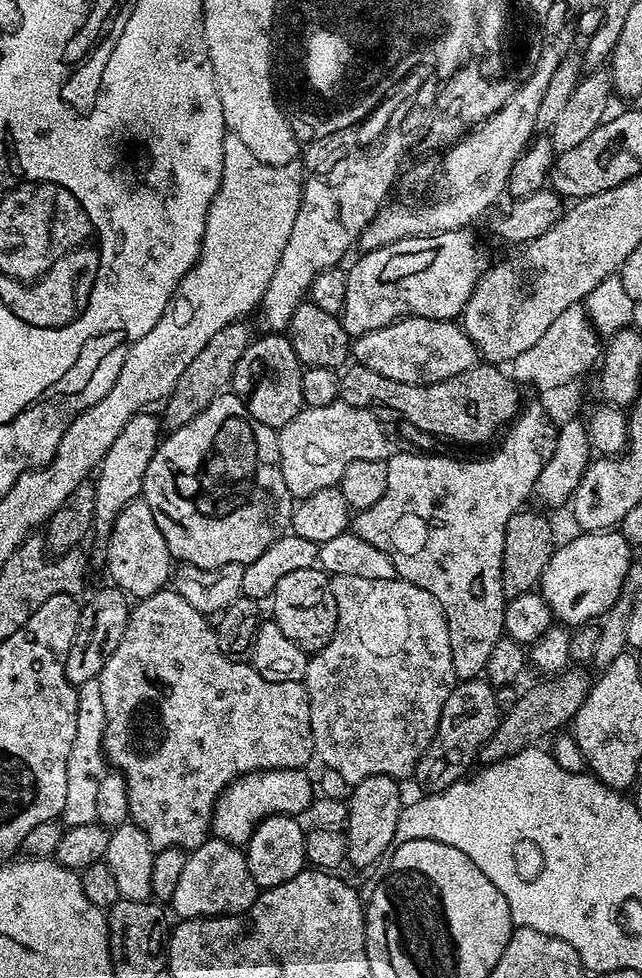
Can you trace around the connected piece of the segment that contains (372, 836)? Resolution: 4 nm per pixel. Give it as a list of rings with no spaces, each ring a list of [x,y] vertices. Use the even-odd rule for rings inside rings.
[[[371,776],[352,785],[352,794],[346,801],[349,865],[368,868],[384,851],[387,853],[393,847],[394,830],[398,830],[398,818],[402,807],[400,784],[401,781],[395,776]]]

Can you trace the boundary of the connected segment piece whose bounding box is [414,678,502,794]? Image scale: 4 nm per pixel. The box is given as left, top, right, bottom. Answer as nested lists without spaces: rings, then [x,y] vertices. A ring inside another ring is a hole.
[[[487,679],[459,681],[450,698],[446,698],[438,730],[414,769],[414,780],[424,787],[423,791],[428,794],[445,792],[454,782],[465,779],[473,767],[471,764],[477,763],[482,746],[500,725],[501,715],[496,701],[496,689]]]

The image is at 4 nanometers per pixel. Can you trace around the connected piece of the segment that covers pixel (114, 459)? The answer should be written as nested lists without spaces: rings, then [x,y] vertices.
[[[145,410],[132,416],[130,422],[122,430],[110,446],[110,450],[104,456],[94,476],[94,487],[96,497],[94,498],[94,522],[92,523],[95,535],[108,538],[112,535],[112,527],[122,510],[132,500],[141,499],[144,490],[144,479],[146,478],[146,466],[154,458],[157,448],[160,447],[162,439],[162,424],[159,419],[152,417],[151,411]]]

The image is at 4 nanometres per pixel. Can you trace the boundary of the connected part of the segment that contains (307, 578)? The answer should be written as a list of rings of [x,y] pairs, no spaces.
[[[319,566],[306,570],[293,570],[286,574],[282,582],[273,590],[270,597],[272,604],[271,619],[290,638],[290,642],[298,645],[303,652],[315,654],[330,642],[338,622],[338,606],[334,602],[334,590],[329,573]]]

